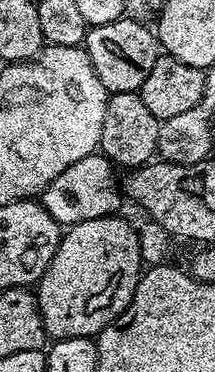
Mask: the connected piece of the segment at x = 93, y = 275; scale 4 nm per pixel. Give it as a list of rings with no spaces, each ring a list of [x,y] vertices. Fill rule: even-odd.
[[[110,215],[68,226],[47,271],[43,271],[35,286],[46,334],[58,341],[76,337],[96,338],[98,333],[102,333],[129,306],[142,272],[143,262],[134,222],[124,221],[121,215]]]

